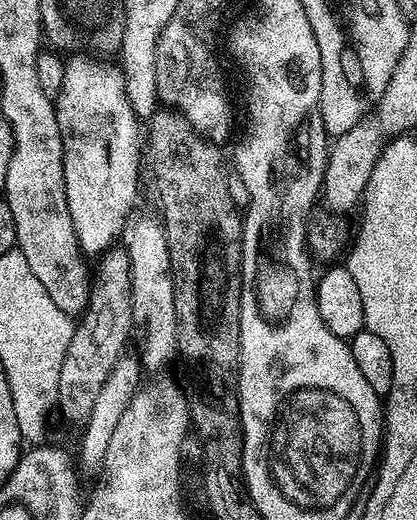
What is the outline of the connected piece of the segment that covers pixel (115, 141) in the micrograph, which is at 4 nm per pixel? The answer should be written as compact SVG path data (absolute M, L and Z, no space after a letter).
M88 52L73 53L65 61L62 88L54 100L64 145L66 204L70 208L70 220L74 220L80 249L88 256L101 255L121 237L124 224L133 213L136 185L140 182L140 158L142 162L142 126L126 96L124 72L115 61L103 62L100 58L103 57Z

